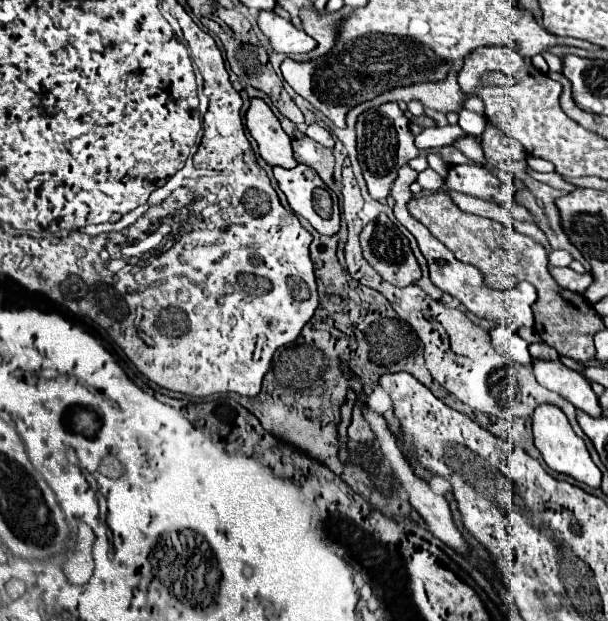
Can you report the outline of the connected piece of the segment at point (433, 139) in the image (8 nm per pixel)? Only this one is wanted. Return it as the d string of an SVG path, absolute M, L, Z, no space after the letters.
M447 125L447 127L433 127L433 129L423 129L417 137L415 143L419 149L425 147L443 147L451 145L455 139L463 137L463 129L459 125Z

